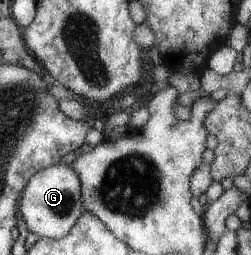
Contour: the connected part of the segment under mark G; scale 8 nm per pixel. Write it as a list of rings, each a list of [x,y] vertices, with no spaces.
[[[57,163],[37,171],[21,197],[21,213],[27,229],[40,238],[61,239],[69,234],[85,212],[81,203],[81,181],[69,165]]]

